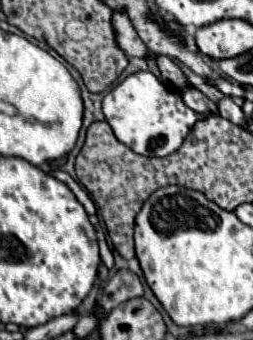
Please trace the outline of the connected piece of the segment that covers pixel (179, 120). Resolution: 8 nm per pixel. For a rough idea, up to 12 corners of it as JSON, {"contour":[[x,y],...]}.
{"contour":[[152,73],[128,75],[102,111],[116,139],[166,157],[194,123],[178,89]]}

